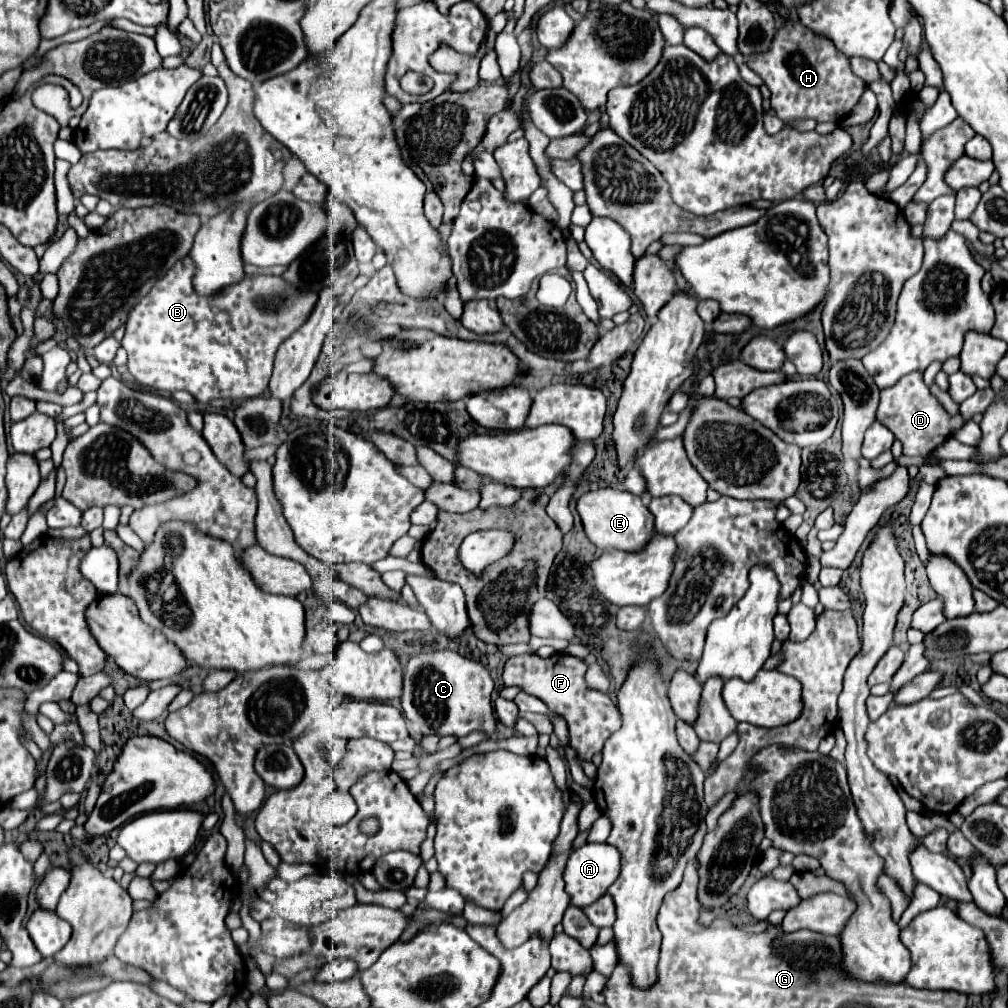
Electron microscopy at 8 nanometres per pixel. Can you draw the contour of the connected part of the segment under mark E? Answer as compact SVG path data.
M622 489L588 491L578 499L576 509L582 517L582 525L588 539L598 549L618 549L626 553L638 553L650 543L654 535L654 515L648 511L642 497L632 495L628 491Z

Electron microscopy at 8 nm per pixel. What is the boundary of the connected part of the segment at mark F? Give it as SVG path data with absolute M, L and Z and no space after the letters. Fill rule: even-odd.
M554 653L548 659L542 659L538 655L516 655L510 657L504 665L504 685L518 685L522 691L540 697L548 709L556 715L562 715L568 721L570 729L570 745L576 749L580 759L590 761L594 753L598 753L604 745L604 741L620 727L620 713L614 705L614 701L600 691L592 691L586 687L584 673L588 665L572 655Z

